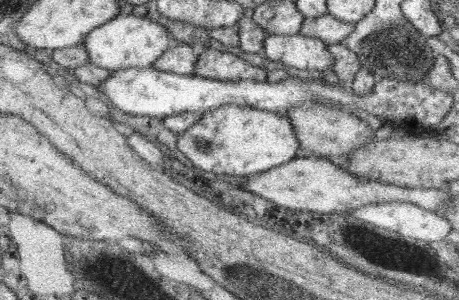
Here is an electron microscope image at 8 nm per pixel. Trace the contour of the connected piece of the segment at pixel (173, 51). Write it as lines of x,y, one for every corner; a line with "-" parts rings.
173,43
168,50
154,61
153,67
162,72
192,76
195,74
199,56
190,45

